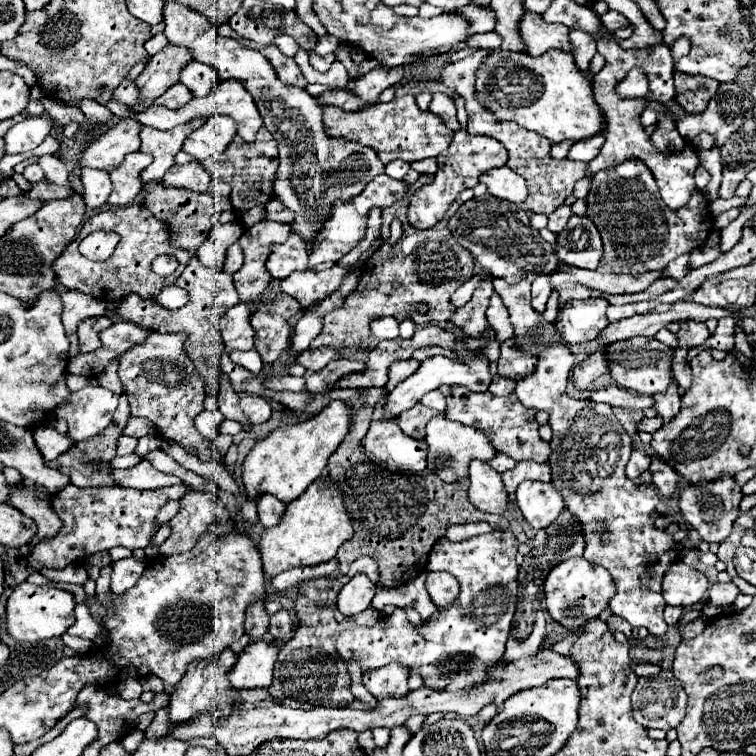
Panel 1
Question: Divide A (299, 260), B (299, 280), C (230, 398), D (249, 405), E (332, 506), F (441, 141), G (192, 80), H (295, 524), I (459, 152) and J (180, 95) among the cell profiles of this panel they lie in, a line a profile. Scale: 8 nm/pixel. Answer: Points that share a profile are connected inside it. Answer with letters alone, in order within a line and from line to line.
A
B
C
D
E H
F
G
I
J

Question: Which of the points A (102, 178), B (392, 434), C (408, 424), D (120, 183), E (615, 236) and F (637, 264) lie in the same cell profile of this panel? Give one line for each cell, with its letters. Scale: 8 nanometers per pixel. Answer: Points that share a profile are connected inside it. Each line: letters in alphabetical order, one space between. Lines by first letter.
A
B
C
D
E F

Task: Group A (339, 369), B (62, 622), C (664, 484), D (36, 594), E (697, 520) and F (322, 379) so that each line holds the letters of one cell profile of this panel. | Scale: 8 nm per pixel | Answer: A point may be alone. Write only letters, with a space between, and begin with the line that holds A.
A F
B D
C
E

